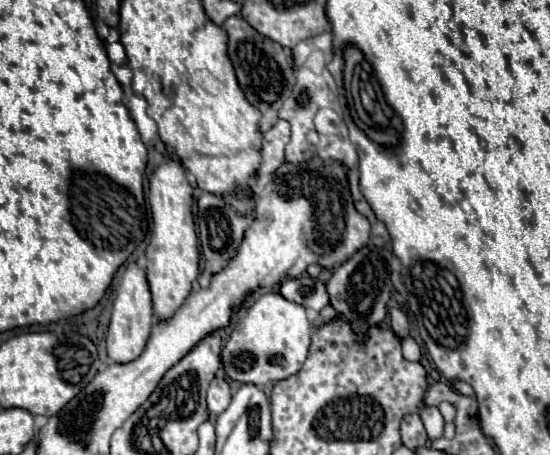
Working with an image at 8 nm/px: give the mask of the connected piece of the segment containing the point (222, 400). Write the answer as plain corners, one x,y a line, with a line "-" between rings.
215,377
213,383
209,385
209,391
207,391
209,415
213,415
213,417
221,415
229,407
229,403
231,403
231,391
229,391
225,377

